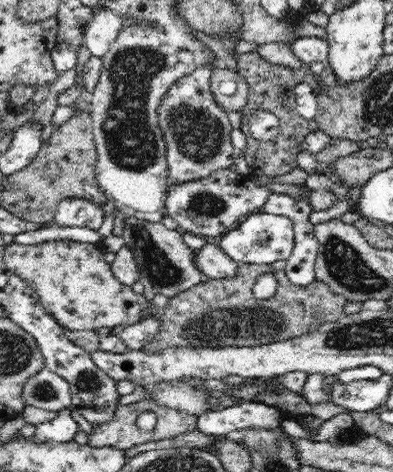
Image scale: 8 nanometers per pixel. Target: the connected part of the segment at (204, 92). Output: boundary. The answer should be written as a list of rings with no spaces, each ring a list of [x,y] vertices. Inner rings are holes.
[[[202,66],[192,74],[182,77],[173,84],[164,96],[163,104],[159,106],[160,130],[164,135],[168,164],[168,181],[172,184],[187,183],[187,181],[202,180],[219,169],[232,168],[235,165],[234,142],[231,138],[233,128],[228,119],[228,113],[216,102],[211,93],[211,76],[214,66]]]

